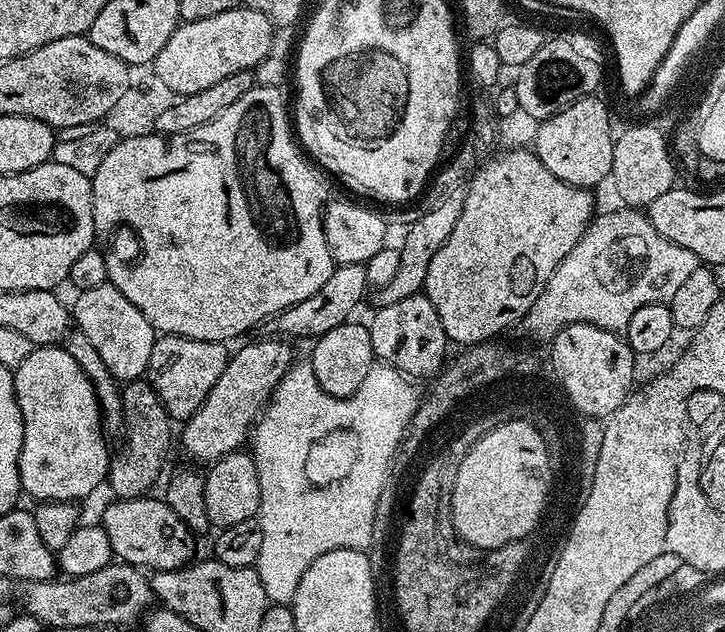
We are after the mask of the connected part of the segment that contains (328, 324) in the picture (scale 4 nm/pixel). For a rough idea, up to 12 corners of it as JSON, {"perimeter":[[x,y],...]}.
{"perimeter":[[362,264],[333,267],[310,298],[267,321],[280,338],[311,341],[353,319]]}

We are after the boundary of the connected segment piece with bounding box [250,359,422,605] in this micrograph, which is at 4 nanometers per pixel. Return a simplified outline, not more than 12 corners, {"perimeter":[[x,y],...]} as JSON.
{"perimeter":[[297,359],[250,433],[254,567],[291,605],[368,542],[421,390],[373,363],[347,398]]}

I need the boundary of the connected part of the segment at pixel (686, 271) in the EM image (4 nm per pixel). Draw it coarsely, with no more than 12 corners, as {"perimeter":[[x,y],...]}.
{"perimeter":[[643,211],[588,225],[522,327],[623,333],[698,266]]}

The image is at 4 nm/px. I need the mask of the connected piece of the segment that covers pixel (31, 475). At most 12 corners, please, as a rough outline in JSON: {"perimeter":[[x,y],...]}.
{"perimeter":[[62,346],[12,381],[20,486],[80,502],[107,481],[100,403]]}

